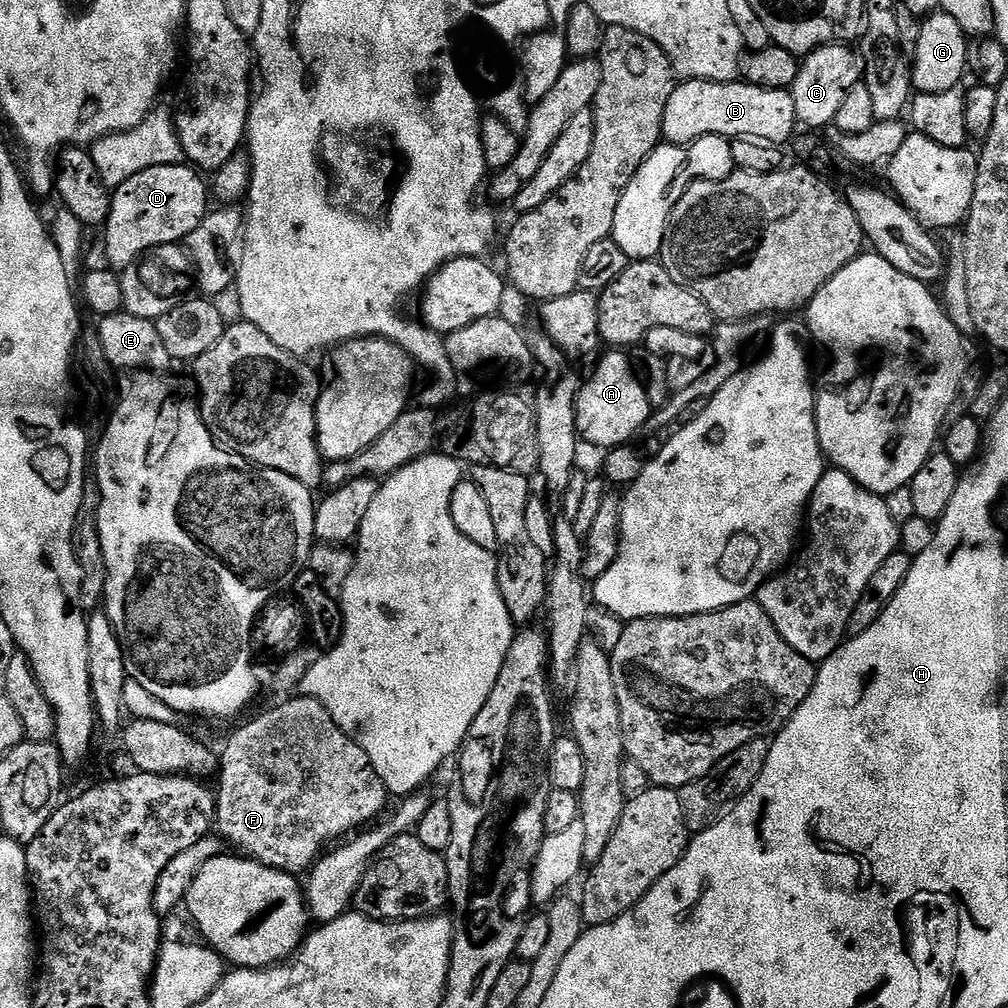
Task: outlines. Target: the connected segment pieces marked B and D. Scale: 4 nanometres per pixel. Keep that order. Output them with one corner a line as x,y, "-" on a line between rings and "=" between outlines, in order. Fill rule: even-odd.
684,80
677,83
670,94
670,102
666,102
666,114
662,114
662,136
670,144
693,144
698,138
707,136
753,136
784,146
797,132
798,121
791,91
763,88
747,82
723,84
709,80
=
187,163
171,164
142,170
142,174
134,174
130,182
115,188
108,222
102,229
107,263
113,269
123,270
152,248
187,241
210,211
210,188
203,178

